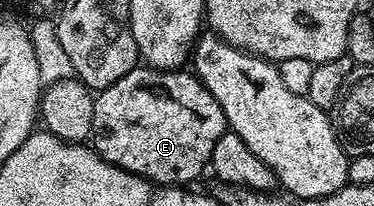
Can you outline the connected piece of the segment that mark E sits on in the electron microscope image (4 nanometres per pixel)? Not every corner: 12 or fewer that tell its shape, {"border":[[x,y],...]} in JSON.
{"border":[[137,66],[95,93],[90,144],[188,186],[228,119],[191,71]]}

